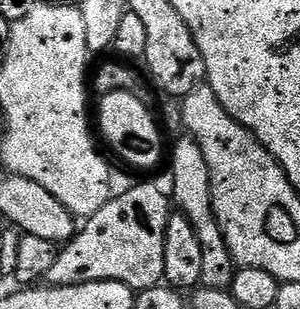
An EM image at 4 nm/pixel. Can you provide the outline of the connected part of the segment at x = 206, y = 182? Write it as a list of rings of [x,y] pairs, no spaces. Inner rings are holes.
[[[184,135],[178,140],[172,153],[172,189],[170,195],[173,204],[179,212],[188,217],[196,237],[199,238],[200,249],[203,250],[203,270],[201,284],[205,287],[229,288],[234,279],[236,264],[227,249],[222,230],[214,211],[214,198],[211,195],[211,170],[208,169],[208,161],[204,158],[204,151],[198,142],[189,135]]]

